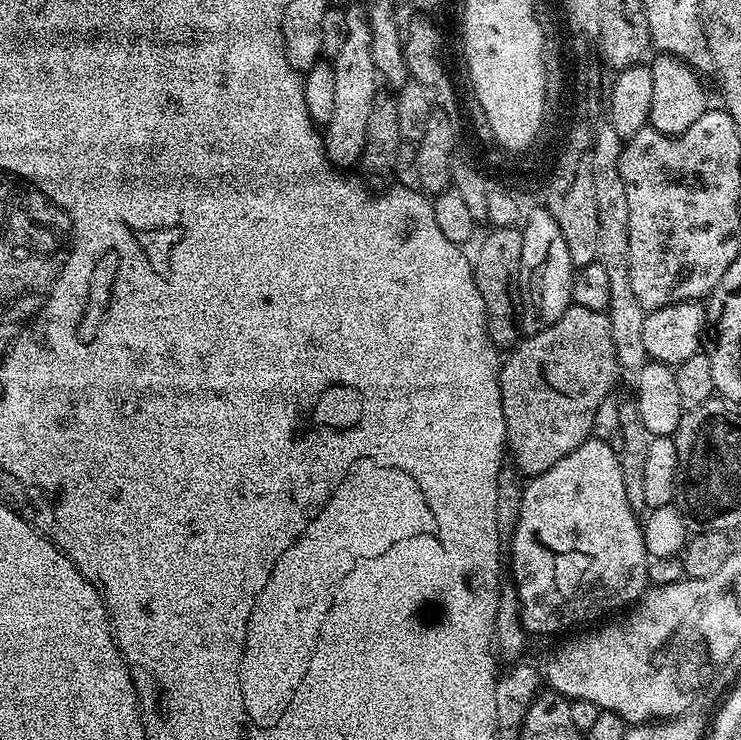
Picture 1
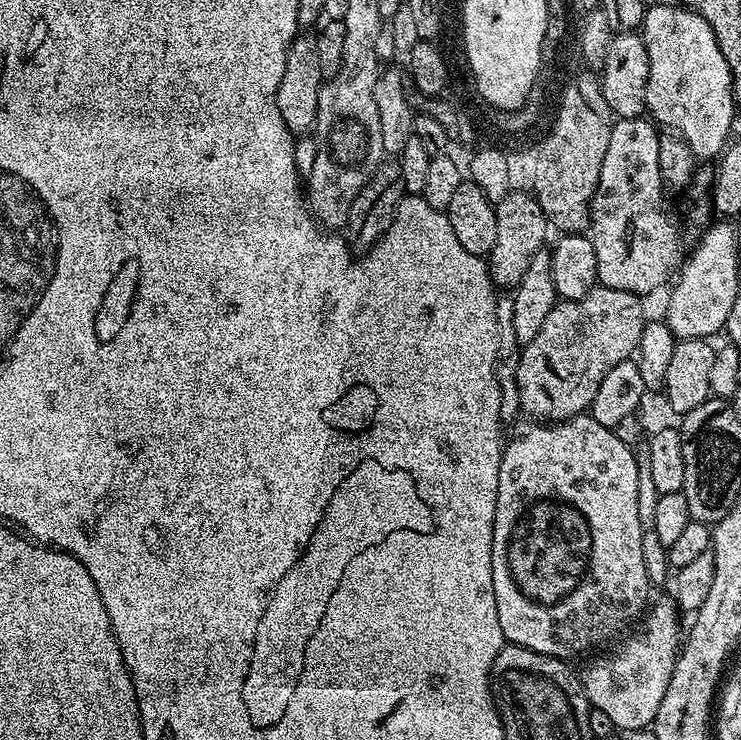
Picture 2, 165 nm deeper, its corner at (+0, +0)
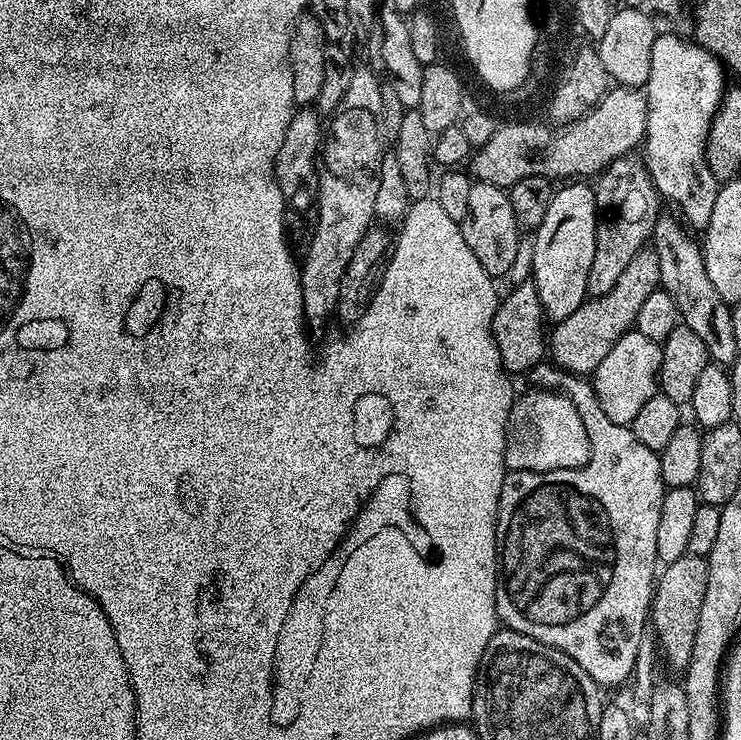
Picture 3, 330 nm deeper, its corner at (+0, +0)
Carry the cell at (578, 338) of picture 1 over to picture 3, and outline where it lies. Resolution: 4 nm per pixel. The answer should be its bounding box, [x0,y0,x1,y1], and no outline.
[550,246,660,378]

